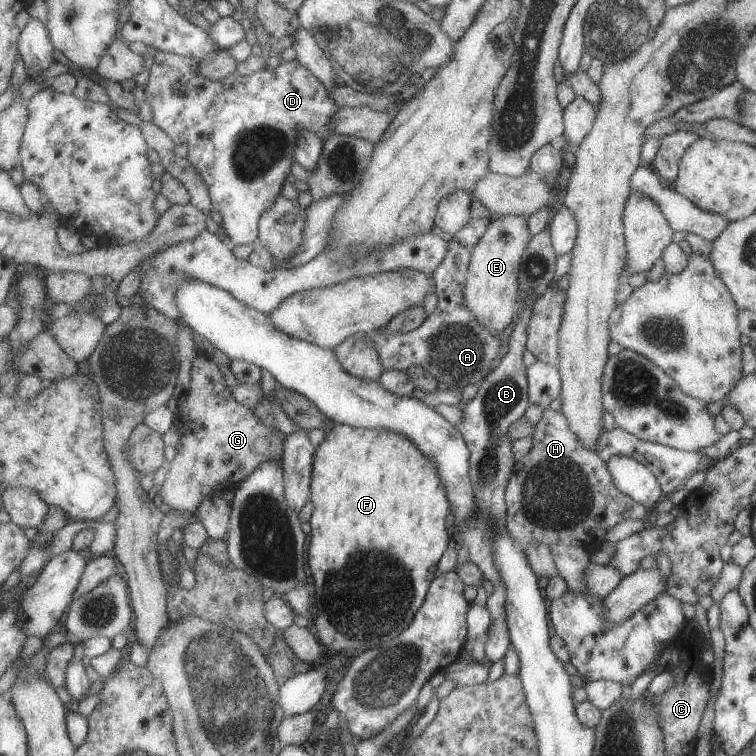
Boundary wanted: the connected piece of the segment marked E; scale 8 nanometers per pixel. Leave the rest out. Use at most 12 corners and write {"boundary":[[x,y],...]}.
{"boundary":[[493,216],[467,305],[492,334],[516,320],[527,218]]}

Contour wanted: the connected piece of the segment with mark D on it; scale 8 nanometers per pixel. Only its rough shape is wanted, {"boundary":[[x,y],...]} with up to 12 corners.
{"boundary":[[154,55],[154,120],[256,244],[341,106],[298,58],[213,81]]}

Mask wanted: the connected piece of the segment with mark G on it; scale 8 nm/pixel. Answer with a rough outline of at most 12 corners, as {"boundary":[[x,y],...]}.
{"boundary":[[193,361],[184,434],[158,494],[197,513],[217,486],[282,459],[287,434]]}

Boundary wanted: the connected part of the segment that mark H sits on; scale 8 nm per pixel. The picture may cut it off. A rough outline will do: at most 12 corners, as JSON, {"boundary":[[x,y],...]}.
{"boundary":[[548,407],[507,489],[518,548],[599,549],[652,512]]}

